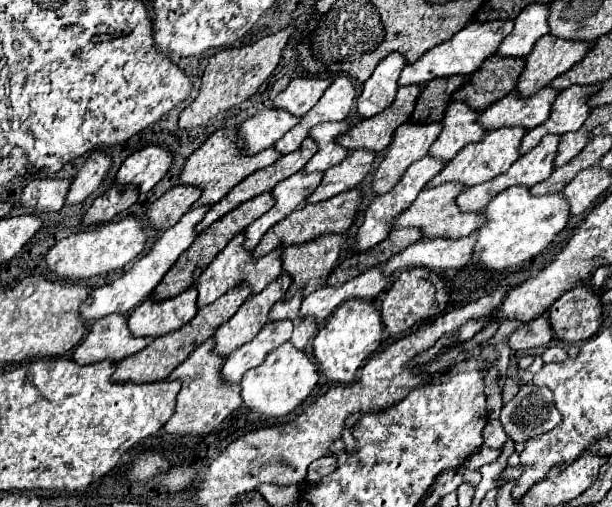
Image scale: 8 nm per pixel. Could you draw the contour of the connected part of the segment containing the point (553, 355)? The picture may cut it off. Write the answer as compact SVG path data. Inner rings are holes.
M548 347L540 357L542 357L542 361L544 361L544 363L564 361L564 359L566 359L566 349L562 349L562 347Z

